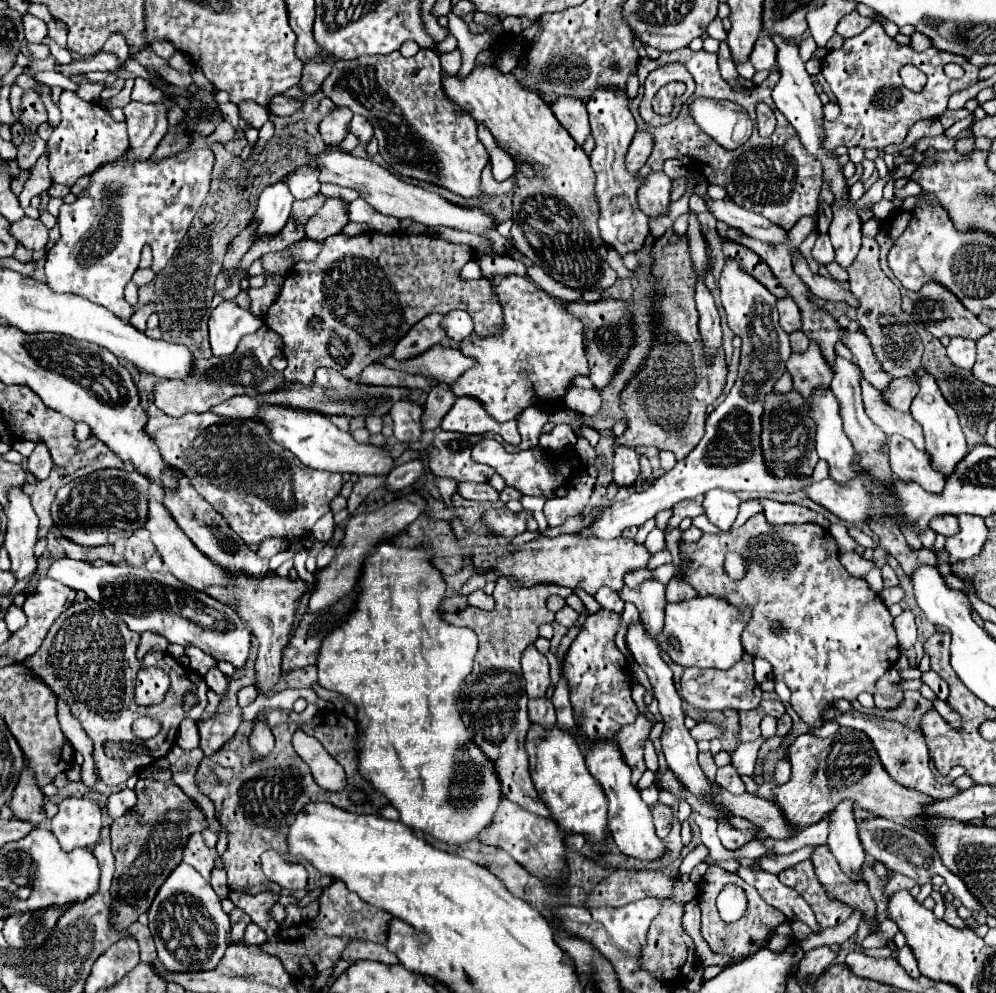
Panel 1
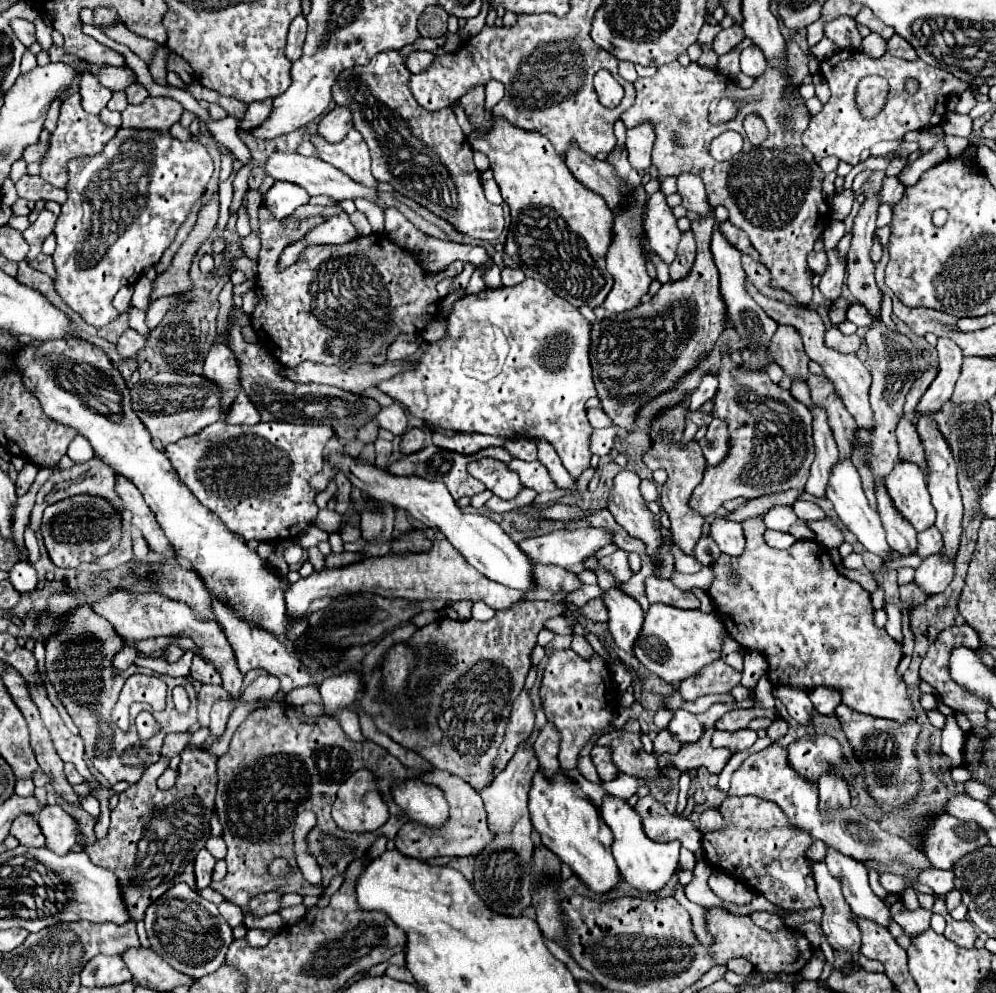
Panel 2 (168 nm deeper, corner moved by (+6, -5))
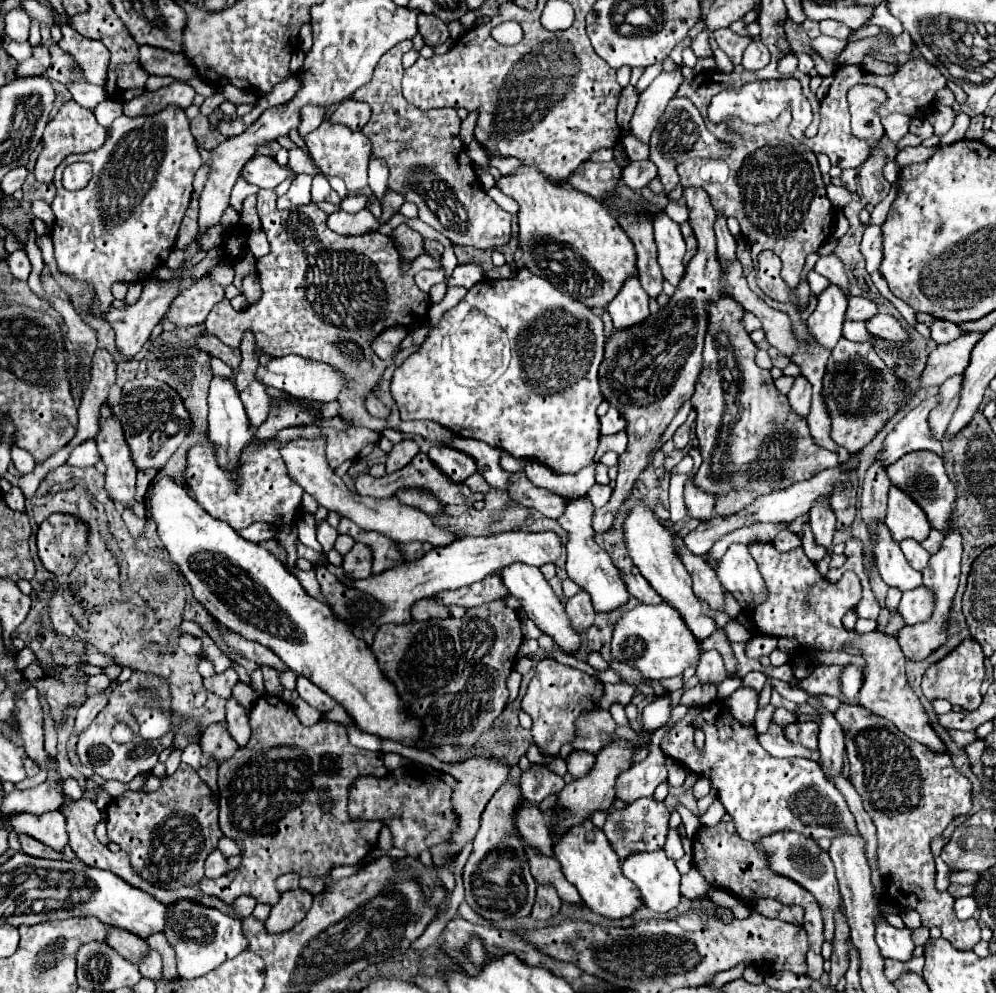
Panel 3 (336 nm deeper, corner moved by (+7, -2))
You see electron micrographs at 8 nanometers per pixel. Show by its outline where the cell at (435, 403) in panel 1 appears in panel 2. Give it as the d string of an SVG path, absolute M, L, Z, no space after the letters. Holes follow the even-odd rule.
M413 427L413 429L409 429L409 431L403 435L399 449L409 455L409 453L419 451L419 449L423 447L423 441L425 441L425 431L423 431L421 427Z

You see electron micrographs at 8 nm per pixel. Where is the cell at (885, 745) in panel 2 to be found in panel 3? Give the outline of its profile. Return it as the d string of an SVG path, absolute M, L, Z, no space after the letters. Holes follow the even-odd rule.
M841 703L834 713L836 720L844 728L846 736L846 756L850 762L850 782L854 784L856 792L860 794L864 802L864 810L870 814L876 836L878 836L878 850L876 850L876 864L878 872L884 880L884 888L890 902L898 904L900 908L916 910L922 918L922 926L938 926L942 930L942 938L950 940L954 948L958 950L972 950L974 944L980 942L980 926L974 918L970 920L958 920L954 914L954 898L948 892L936 890L936 876L934 876L934 856L930 852L930 840L938 834L942 834L948 824L970 812L972 808L972 782L962 776L948 754L934 754L926 746L908 740L900 730L888 722L882 716L876 716L868 712L862 706L848 706Z

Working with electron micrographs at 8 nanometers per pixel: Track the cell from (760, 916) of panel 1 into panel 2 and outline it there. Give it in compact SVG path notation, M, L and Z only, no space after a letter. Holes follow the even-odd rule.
M723 875L723 877L709 877L709 887L711 891L725 903L735 903L735 905L749 905L753 891L747 889L747 885L735 877Z

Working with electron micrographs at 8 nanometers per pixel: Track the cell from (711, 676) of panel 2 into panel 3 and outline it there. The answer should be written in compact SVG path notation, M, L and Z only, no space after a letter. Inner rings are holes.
M708 650L702 654L696 676L702 684L712 682L712 684L720 684L726 678L726 670L724 670L724 662L722 656L718 654L718 650Z

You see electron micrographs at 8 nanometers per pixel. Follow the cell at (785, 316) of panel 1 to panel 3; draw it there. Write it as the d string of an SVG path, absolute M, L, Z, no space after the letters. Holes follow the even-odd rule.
M798 376L794 386L792 386L792 390L788 392L788 402L790 402L792 410L800 418L808 418L808 414L810 414L810 400L812 400L812 384L804 376Z

